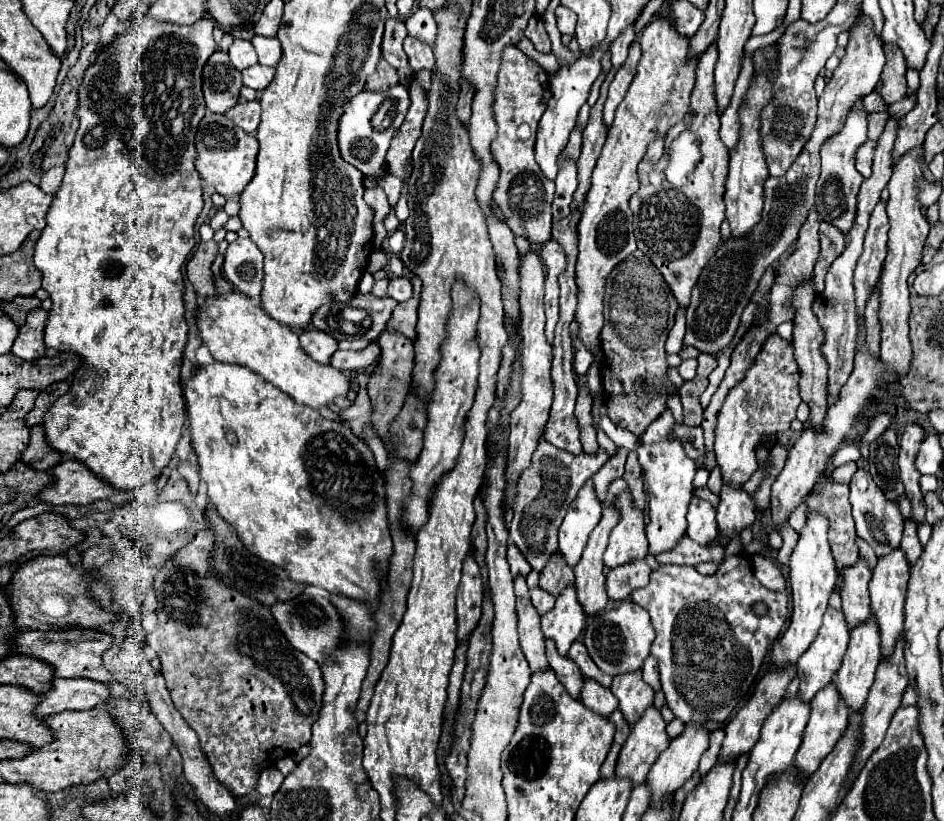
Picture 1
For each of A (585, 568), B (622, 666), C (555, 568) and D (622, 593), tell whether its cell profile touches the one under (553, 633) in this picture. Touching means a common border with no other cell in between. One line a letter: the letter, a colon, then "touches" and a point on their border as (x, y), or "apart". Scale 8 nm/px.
A: touches (579, 601)
B: touches (584, 628)
C: touches (564, 589)
D: apart

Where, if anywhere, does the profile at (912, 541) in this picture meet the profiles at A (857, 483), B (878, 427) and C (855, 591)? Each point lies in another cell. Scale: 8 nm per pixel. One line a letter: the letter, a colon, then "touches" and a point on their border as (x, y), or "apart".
A: touches (902, 533)
B: apart
C: apart

